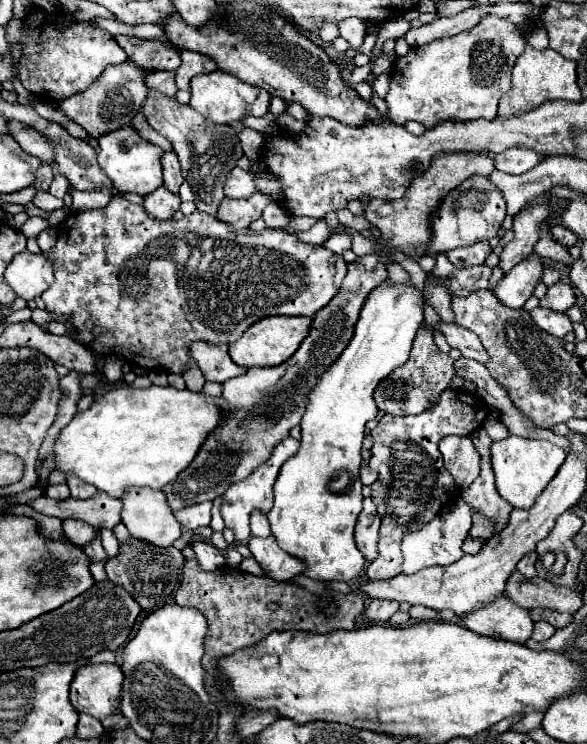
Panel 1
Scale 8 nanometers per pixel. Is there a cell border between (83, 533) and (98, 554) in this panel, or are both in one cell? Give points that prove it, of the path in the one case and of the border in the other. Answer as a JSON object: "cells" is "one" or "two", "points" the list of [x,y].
{"cells":"two","points":[[82,547],[91,543],[91,541],[93,541],[93,539],[95,538],[95,535],[98,533]]}

